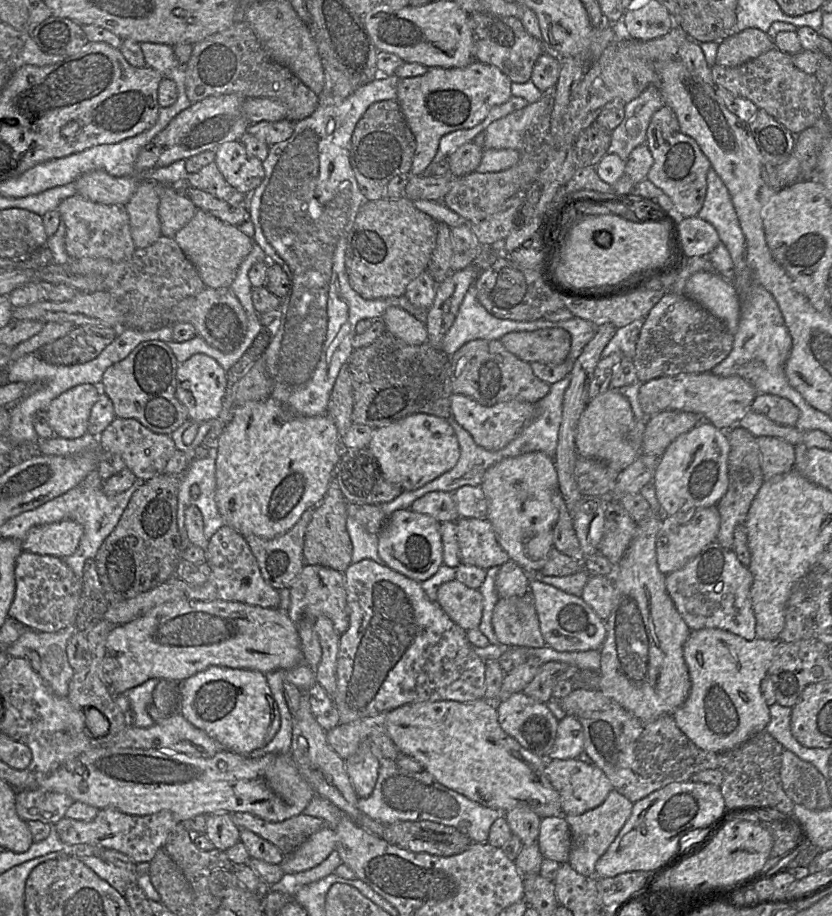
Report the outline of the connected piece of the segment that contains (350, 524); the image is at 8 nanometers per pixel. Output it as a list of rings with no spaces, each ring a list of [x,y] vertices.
[[[348,516],[346,528],[352,542],[351,564],[369,559],[384,564],[378,554],[378,534],[367,532],[354,518]]]

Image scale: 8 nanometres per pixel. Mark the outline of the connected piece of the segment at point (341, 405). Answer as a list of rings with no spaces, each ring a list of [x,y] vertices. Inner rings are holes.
[[[345,364],[341,367],[331,390],[326,412],[337,428],[339,440],[343,440],[352,425],[352,409],[352,382],[348,366]]]

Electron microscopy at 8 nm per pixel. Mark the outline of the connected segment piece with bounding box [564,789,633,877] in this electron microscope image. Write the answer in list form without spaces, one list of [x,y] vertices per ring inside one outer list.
[[[612,789],[605,801],[594,809],[579,815],[565,815],[570,828],[571,848],[568,862],[577,873],[587,876],[595,876],[595,864],[606,852],[610,844],[615,840],[624,824],[632,813],[633,803]]]

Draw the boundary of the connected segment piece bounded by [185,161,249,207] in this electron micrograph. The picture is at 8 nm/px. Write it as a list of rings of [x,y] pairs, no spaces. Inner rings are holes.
[[[215,161],[204,166],[198,172],[188,173],[185,184],[208,192],[230,205],[246,205],[247,207],[249,196],[237,191],[226,182]]]

